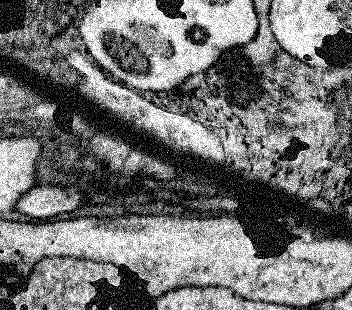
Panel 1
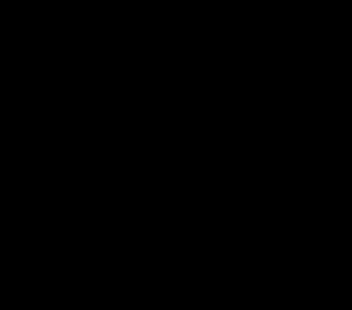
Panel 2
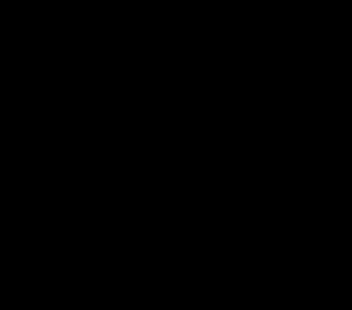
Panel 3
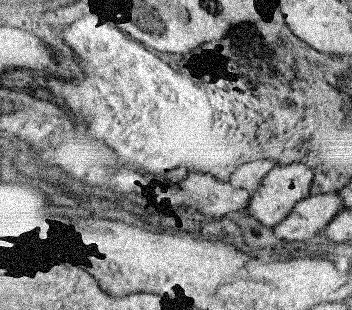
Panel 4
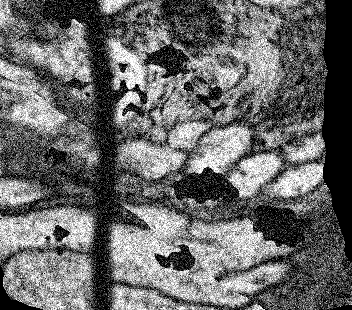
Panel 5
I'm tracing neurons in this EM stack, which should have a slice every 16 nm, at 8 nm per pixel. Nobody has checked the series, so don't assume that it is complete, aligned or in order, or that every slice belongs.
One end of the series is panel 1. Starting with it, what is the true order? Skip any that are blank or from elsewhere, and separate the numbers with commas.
1, 4, 5

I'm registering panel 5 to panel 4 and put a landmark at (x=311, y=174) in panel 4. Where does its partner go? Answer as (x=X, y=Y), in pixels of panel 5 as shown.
(x=254, y=131)

